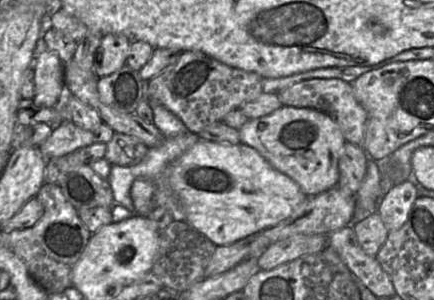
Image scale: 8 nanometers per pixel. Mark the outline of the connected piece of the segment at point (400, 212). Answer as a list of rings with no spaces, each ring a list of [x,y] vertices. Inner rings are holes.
[[[405,181],[393,187],[380,200],[377,211],[389,231],[396,231],[404,225],[417,197],[417,184]]]

